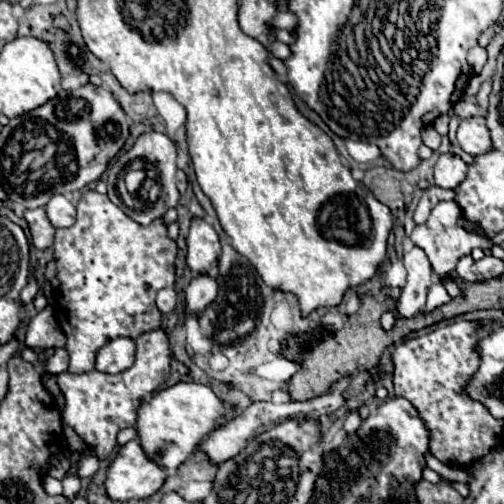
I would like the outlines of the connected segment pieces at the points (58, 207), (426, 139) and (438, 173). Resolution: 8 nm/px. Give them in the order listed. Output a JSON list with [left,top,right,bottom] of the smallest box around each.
[[45,194,75,228],[421,126,441,150],[435,154,467,188]]

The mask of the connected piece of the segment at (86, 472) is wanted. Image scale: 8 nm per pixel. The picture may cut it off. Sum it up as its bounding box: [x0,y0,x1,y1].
[75,454,99,478]

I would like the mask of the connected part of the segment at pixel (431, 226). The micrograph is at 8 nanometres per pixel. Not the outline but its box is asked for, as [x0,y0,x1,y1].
[411,202,493,298]

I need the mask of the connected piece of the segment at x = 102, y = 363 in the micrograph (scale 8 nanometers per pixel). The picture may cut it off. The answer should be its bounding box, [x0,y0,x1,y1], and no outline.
[95,338,135,374]

